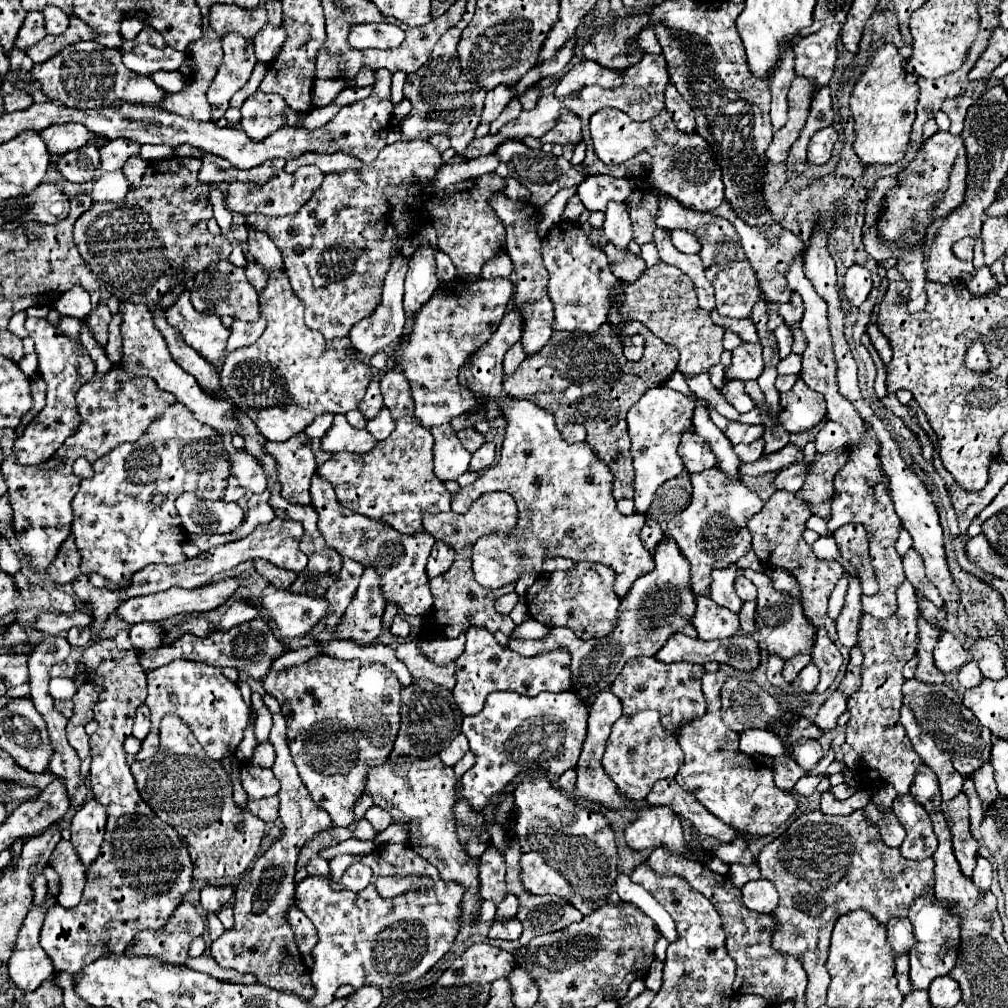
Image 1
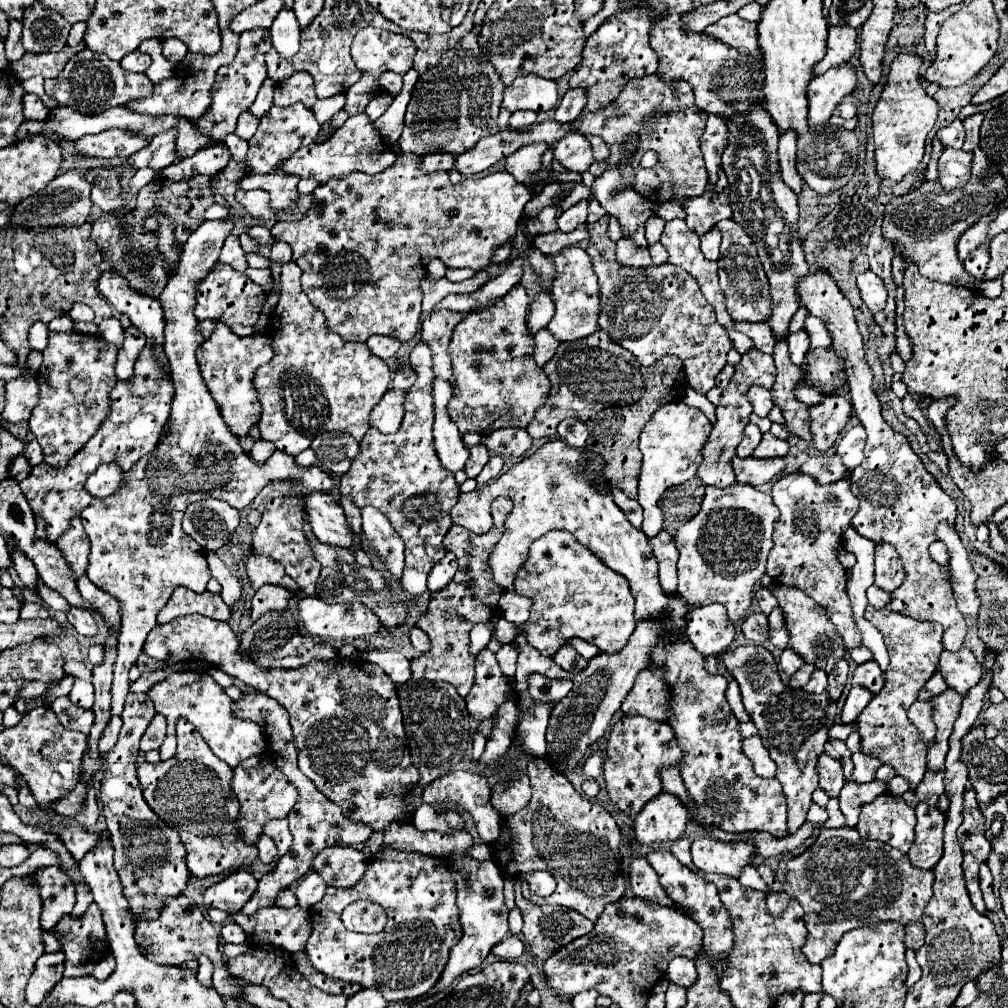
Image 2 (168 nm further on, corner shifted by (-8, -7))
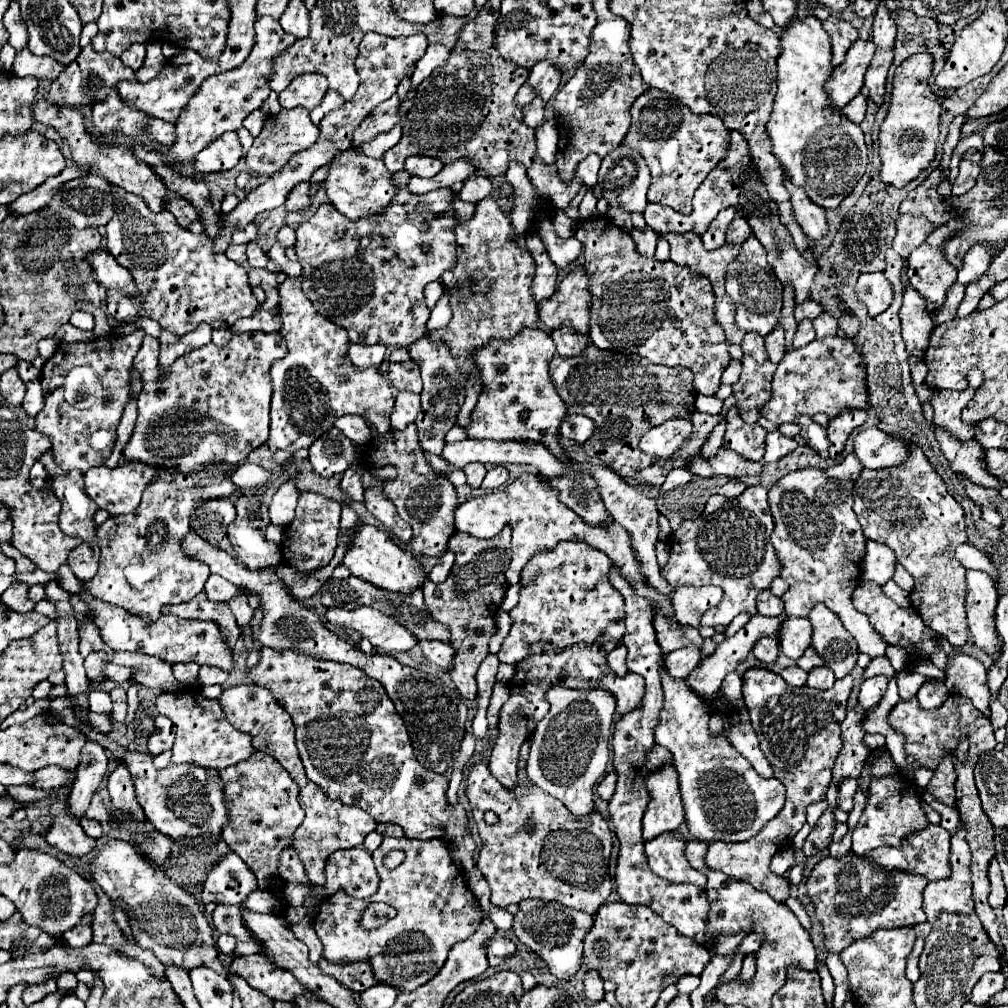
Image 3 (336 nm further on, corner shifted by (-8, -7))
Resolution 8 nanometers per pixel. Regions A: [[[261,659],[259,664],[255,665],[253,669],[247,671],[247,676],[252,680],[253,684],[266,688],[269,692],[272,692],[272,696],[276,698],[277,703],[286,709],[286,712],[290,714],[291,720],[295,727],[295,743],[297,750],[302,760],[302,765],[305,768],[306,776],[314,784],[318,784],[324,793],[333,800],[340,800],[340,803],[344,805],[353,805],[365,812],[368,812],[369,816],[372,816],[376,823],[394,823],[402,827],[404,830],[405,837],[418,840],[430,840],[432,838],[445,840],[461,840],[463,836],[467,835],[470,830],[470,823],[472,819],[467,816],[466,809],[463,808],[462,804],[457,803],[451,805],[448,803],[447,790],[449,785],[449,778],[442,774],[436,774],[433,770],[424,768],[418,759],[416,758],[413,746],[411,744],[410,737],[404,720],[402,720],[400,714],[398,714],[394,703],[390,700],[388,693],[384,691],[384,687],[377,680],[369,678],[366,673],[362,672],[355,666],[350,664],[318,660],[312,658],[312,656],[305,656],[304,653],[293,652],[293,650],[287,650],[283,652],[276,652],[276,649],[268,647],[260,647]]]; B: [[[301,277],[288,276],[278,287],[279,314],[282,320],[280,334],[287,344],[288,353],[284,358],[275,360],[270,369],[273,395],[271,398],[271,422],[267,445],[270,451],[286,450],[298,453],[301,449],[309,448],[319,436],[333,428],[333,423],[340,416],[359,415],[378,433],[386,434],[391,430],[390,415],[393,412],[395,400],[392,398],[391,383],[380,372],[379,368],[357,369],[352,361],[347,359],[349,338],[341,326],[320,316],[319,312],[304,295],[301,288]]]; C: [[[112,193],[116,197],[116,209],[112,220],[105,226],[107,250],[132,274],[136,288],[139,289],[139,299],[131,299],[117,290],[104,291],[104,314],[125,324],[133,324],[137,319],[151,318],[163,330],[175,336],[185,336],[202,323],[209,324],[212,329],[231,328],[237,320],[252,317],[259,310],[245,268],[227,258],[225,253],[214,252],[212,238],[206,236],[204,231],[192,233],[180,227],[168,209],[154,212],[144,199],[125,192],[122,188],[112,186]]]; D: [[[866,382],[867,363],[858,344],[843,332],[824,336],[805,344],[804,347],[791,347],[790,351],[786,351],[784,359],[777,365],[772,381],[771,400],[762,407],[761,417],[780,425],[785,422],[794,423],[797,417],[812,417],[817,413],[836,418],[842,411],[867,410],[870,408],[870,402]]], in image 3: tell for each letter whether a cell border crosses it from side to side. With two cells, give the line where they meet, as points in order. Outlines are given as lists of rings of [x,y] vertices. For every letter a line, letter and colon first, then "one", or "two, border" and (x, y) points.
A: one
B: one
C: one
D: one

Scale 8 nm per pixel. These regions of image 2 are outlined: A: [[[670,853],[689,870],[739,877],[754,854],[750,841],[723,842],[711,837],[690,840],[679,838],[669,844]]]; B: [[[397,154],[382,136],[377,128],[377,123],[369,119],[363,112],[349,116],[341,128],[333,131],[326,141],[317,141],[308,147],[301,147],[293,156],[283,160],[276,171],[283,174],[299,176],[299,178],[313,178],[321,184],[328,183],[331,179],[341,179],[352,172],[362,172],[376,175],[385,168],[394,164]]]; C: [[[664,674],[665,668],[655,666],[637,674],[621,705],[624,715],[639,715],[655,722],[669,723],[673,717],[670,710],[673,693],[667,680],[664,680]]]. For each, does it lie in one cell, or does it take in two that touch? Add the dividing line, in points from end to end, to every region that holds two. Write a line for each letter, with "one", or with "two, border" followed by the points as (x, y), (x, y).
A: two, border (692, 840), (690, 856), (691, 862), (697, 871)
B: one
C: one

